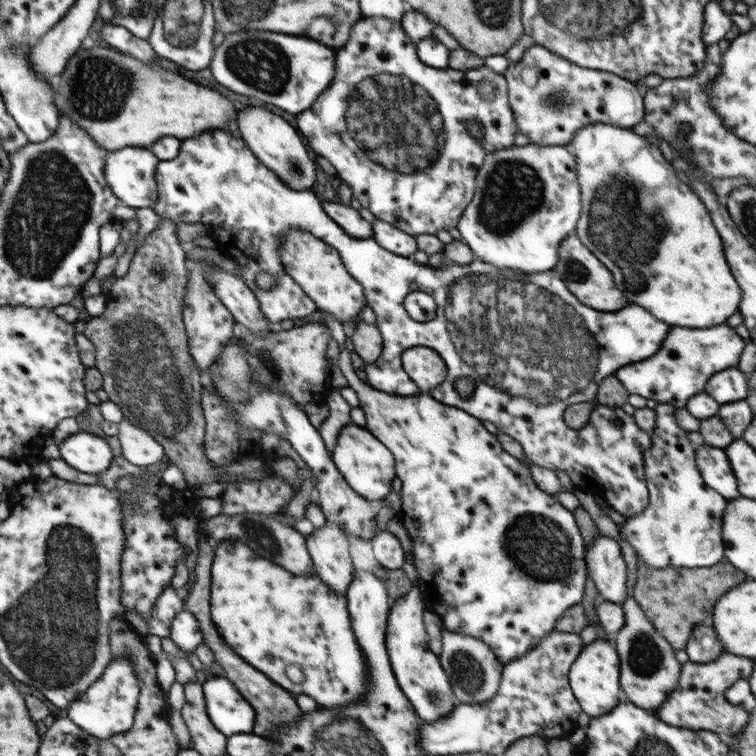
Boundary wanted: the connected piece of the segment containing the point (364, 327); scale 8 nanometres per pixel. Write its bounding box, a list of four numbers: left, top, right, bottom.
[351,319,383,365]

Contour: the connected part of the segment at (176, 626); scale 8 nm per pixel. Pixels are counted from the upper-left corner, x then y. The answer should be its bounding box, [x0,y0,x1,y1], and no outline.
[167,610,204,652]

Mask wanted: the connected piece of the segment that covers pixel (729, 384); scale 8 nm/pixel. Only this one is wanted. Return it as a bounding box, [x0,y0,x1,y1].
[705,367,748,405]

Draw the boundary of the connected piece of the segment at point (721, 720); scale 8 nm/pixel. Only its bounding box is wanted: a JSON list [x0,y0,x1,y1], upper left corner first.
[654,652,753,736]

